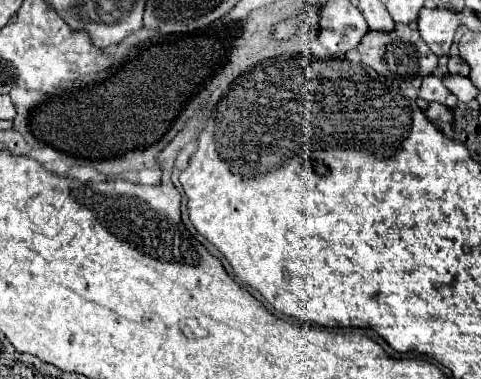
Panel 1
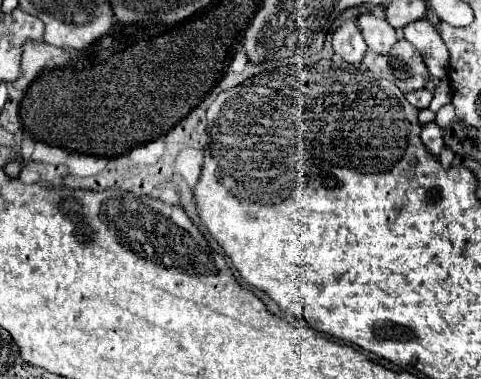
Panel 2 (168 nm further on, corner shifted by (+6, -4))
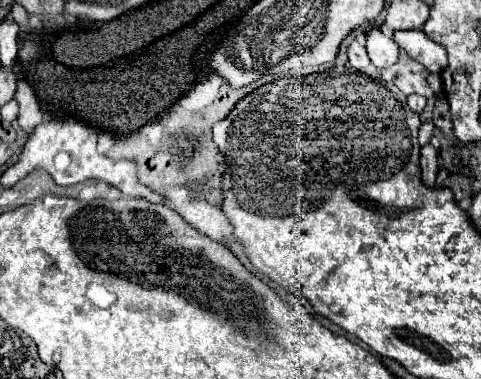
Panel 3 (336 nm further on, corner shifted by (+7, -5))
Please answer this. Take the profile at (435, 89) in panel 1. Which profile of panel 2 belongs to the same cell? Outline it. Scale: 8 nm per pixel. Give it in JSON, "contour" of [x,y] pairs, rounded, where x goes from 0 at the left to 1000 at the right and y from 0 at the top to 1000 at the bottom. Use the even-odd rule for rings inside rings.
{"contour":[[[875,235],[875,240],[859,240],[859,245],[846,245],[842,251],[846,266],[867,282],[867,288],[879,288],[879,282],[892,282],[896,261],[900,261],[900,240],[888,240],[888,235]]]}

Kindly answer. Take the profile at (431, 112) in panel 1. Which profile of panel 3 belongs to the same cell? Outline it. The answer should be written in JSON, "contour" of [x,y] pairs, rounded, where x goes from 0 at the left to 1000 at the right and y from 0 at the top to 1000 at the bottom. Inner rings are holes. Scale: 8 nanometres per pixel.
{"contour":[[[898,380],[881,385],[873,401],[873,449],[877,449],[877,480],[894,496],[902,491],[906,454],[911,454],[911,406]]]}

